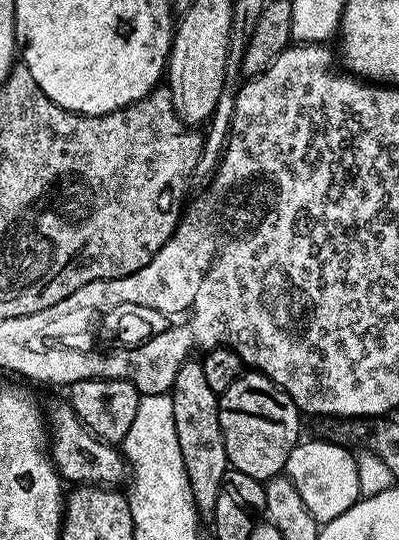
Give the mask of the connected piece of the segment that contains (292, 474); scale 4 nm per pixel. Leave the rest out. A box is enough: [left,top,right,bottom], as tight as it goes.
[284,441,361,524]

